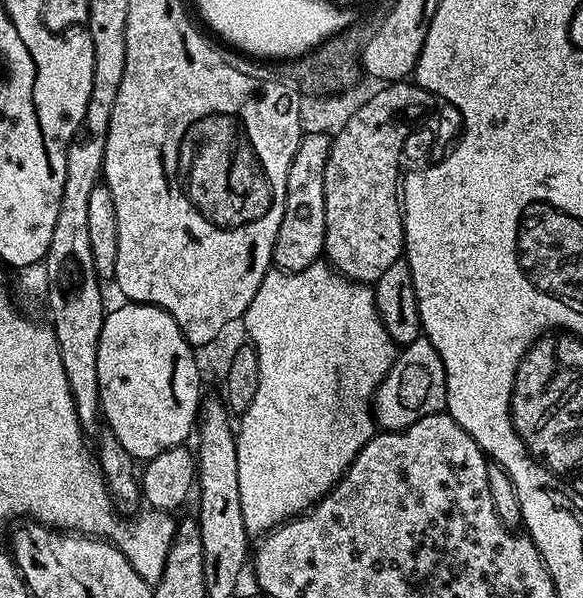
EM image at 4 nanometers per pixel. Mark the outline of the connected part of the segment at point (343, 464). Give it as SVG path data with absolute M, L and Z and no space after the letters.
M326 262L313 264L299 272L283 272L281 270L271 270L267 272L264 282L260 282L260 290L256 290L256 298L252 298L252 306L248 306L248 310L242 316L240 324L241 327L246 327L246 336L250 339L247 340L249 347L256 350L256 358L260 362L260 387L256 390L256 398L252 398L252 406L248 406L248 410L241 413L240 420L242 420L242 425L239 423L236 428L236 439L238 441L238 445L236 446L236 462L238 463L238 477L240 478L240 510L244 510L244 526L247 532L251 534L265 534L270 532L273 528L278 527L278 525L285 524L288 520L293 520L295 516L301 516L307 508L311 508L313 504L317 504L323 496L327 496L334 488L334 485L345 476L346 470L356 458L356 454L360 454L362 447L376 435L376 421L372 411L372 401L375 392L378 391L380 382L388 374L388 370L394 364L396 345L393 338L388 334L388 330L384 330L384 322L380 322L380 314L376 310L376 302L374 301L373 287L359 284L358 281L350 280L347 276L341 276L339 272L335 272L334 269L330 267L329 263Z

